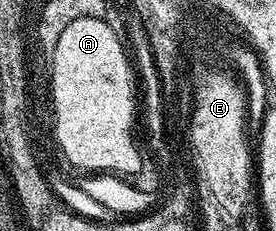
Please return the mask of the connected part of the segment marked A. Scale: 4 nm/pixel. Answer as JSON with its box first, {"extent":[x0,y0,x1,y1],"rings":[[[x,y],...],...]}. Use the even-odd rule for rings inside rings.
{"extent":[51,18,135,175],"rings":[[[102,18],[74,19],[58,38],[51,66],[51,103],[56,120],[55,142],[62,145],[72,167],[82,171],[103,171],[120,175],[124,169],[135,167],[133,145],[124,145],[124,113],[134,113],[134,100],[126,87],[126,67],[130,57],[124,54],[125,42]]]}

